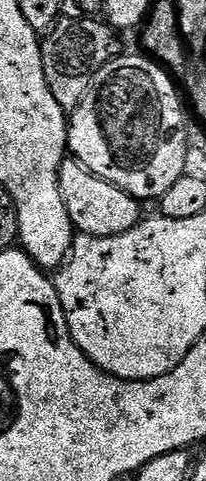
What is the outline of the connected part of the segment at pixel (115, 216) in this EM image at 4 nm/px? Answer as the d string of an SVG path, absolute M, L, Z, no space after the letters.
M74 157L64 159L59 170L59 184L61 185L61 201L65 201L65 209L69 209L71 223L78 234L111 237L128 231L137 226L140 221L140 200L125 193L117 185L97 177L84 163L80 163Z

